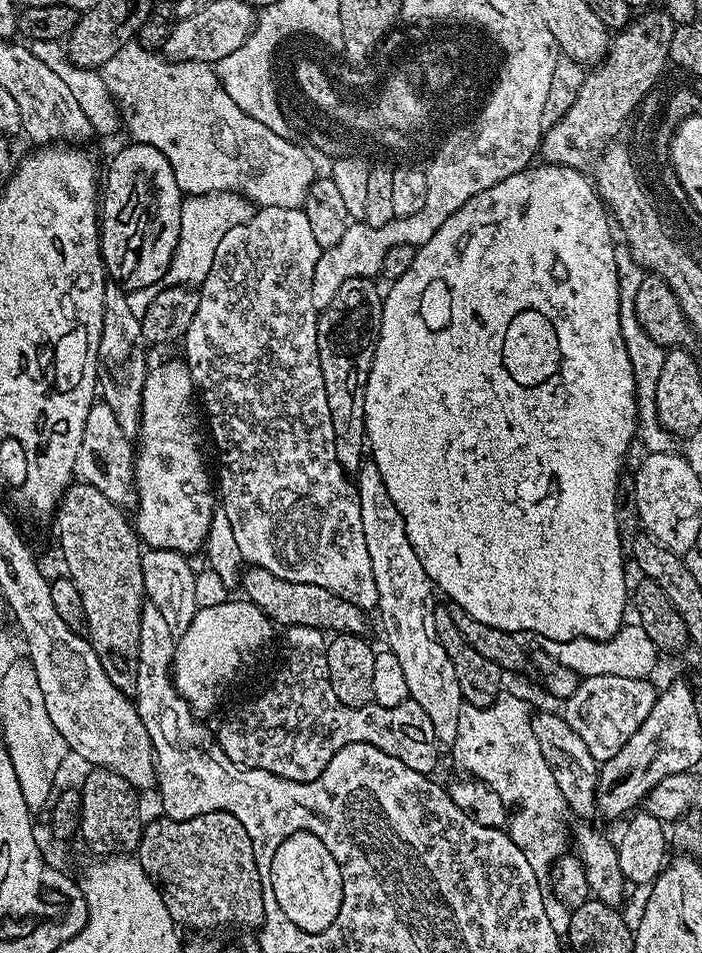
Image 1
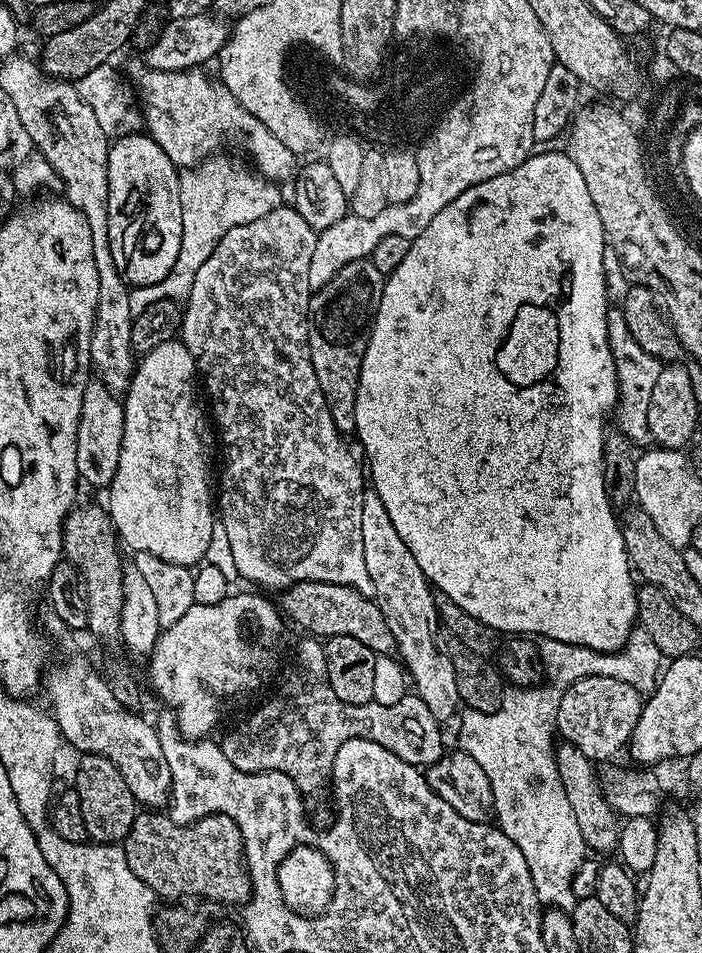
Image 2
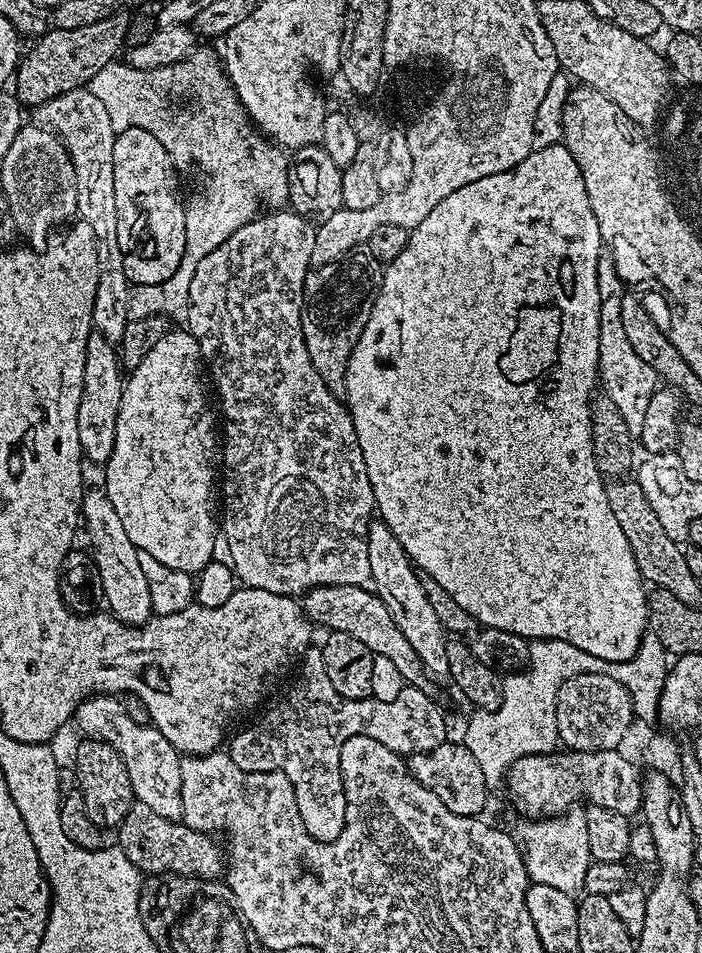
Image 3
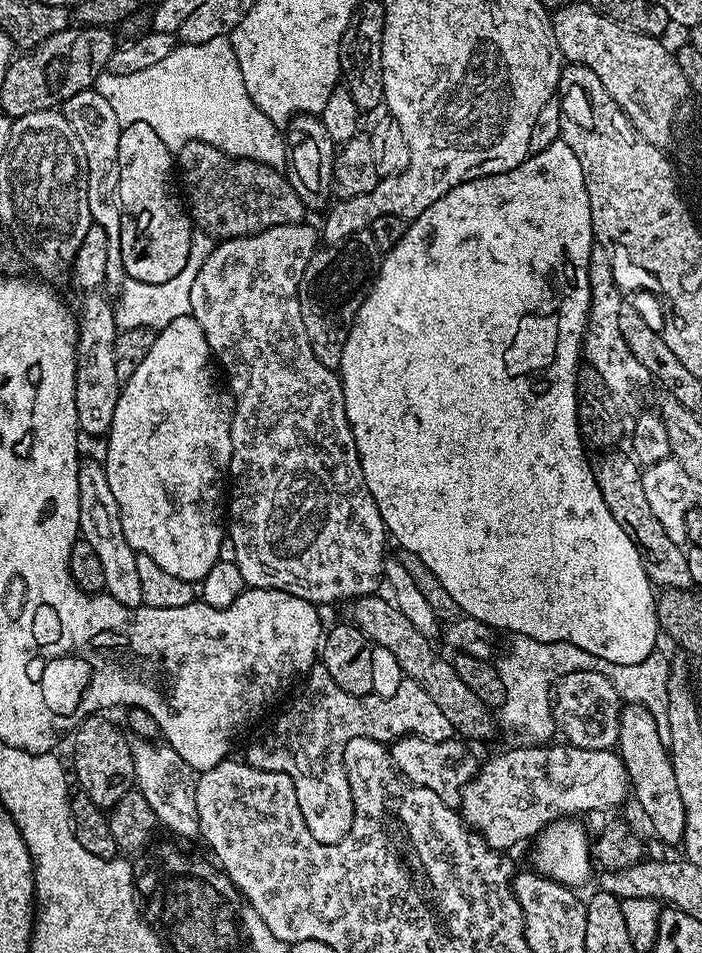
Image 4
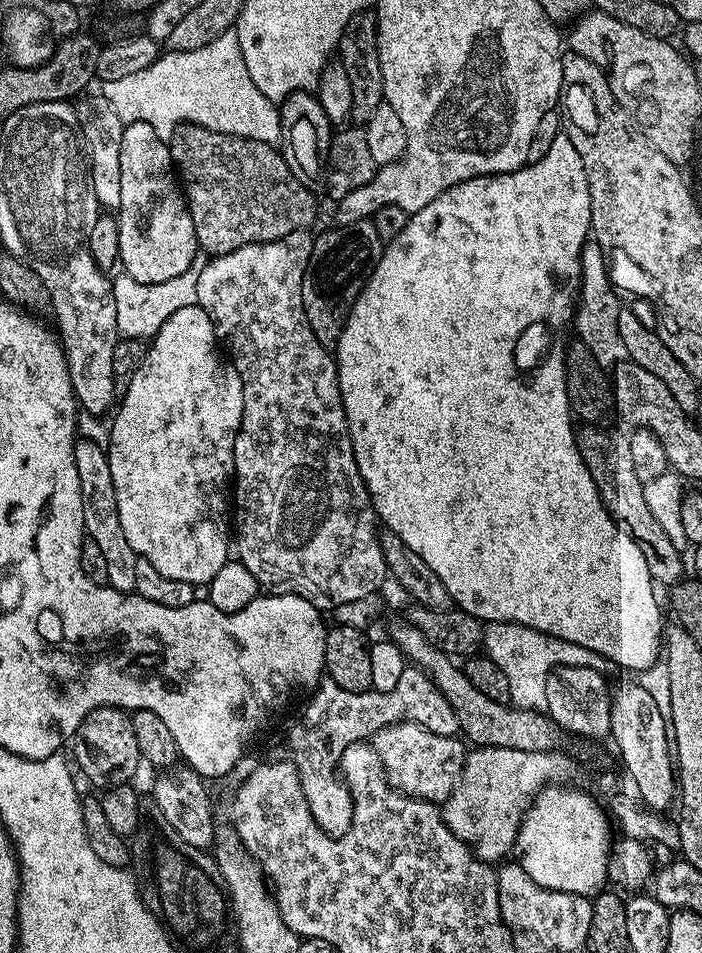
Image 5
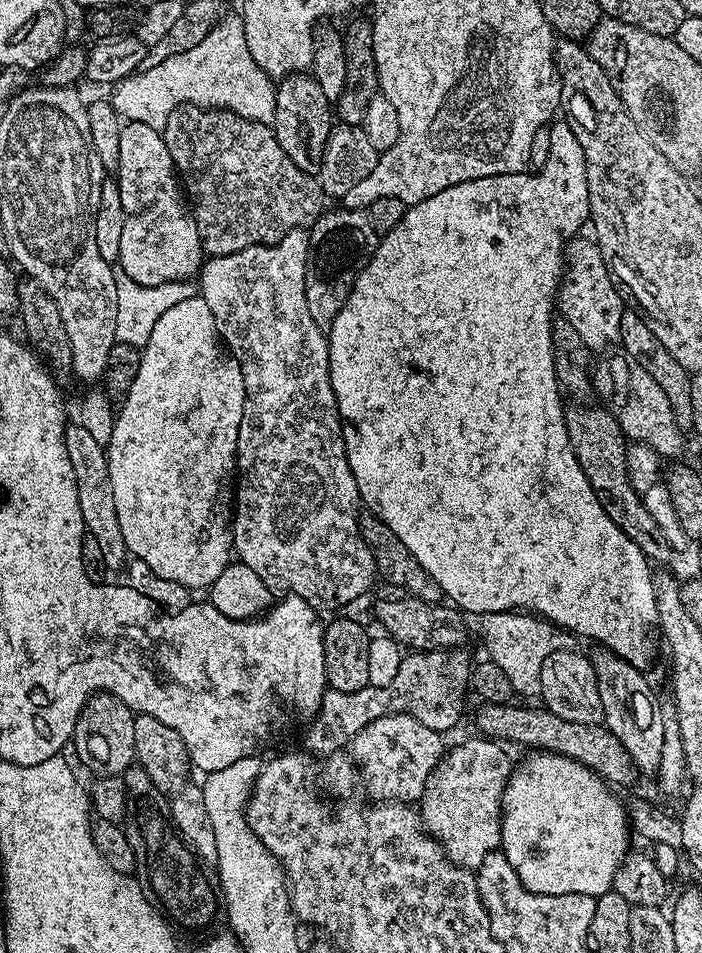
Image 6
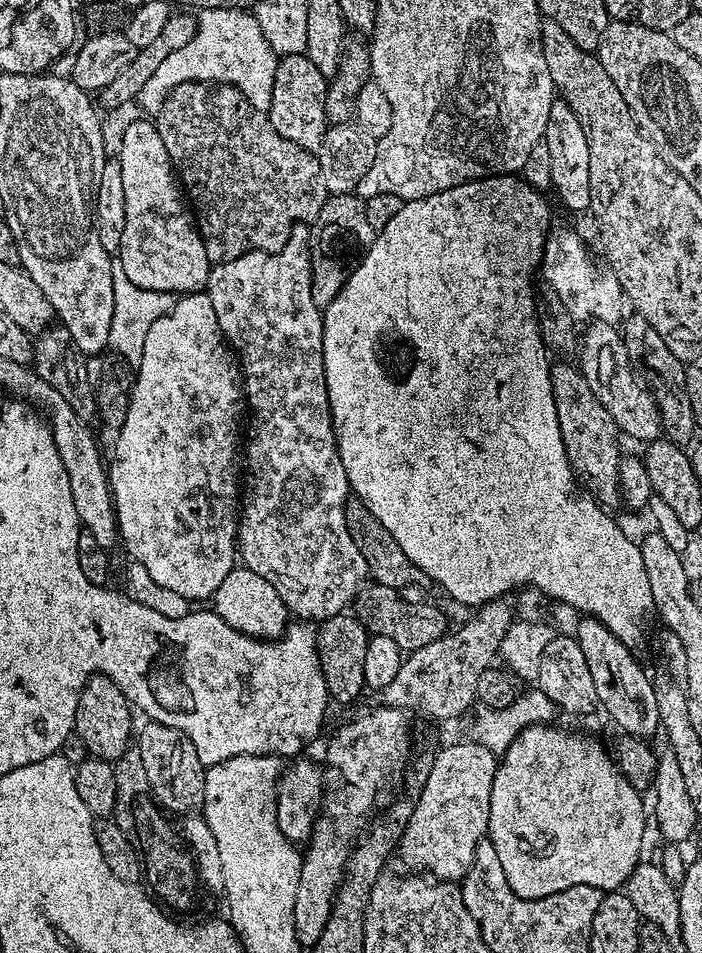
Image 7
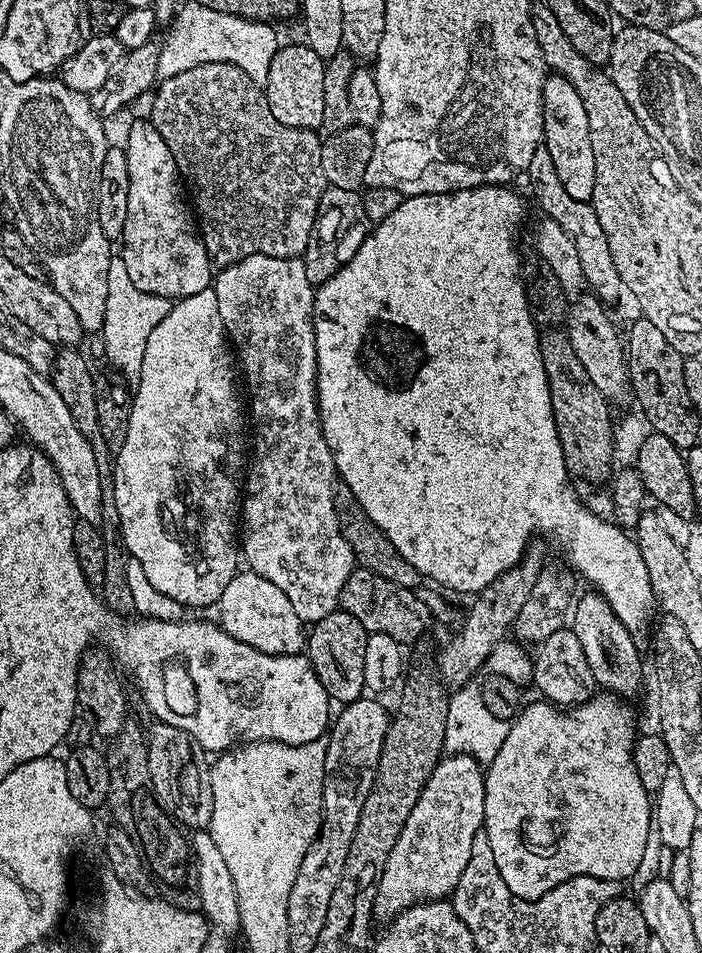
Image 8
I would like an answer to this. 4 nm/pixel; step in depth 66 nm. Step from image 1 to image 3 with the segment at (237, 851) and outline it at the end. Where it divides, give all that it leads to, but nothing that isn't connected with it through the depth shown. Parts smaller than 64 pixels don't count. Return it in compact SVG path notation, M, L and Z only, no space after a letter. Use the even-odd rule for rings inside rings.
M133 802L130 810L126 810L126 818L122 818L118 835L118 847L141 873L153 872L160 877L165 874L197 876L199 880L220 880L225 875L225 849L221 845L219 848L209 833L194 830L180 820L162 818L162 814L154 814L154 810L145 804Z

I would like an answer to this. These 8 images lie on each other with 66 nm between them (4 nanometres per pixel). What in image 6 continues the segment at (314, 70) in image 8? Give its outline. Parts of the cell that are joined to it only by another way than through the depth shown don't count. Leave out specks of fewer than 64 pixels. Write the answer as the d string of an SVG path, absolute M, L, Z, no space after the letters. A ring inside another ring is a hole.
M307 71L294 72L276 84L276 119L274 131L282 150L304 172L316 174L322 162L327 136L334 127L334 108L322 94L322 86Z

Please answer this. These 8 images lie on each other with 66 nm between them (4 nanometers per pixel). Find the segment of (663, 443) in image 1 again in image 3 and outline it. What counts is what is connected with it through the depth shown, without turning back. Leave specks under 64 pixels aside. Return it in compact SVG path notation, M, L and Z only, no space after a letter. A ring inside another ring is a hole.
M602 250L598 254L598 380L602 385L603 395L618 406L618 414L622 414L622 422L626 422L626 430L630 430L633 438L642 434L646 409L649 407L650 398L658 389L658 377L654 370L650 370L647 362L642 362L626 339L622 326L622 298L626 295L626 285L618 274L618 266L614 262L614 254Z

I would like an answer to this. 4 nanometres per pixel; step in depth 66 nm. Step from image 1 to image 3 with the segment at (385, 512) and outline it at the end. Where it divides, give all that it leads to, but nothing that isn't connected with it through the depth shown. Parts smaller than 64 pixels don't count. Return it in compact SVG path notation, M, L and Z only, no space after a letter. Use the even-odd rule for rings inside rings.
M376 518L368 525L368 553L370 554L370 574L372 588L386 604L394 621L401 627L407 641L414 646L415 653L424 664L428 675L432 678L448 676L446 662L446 646L448 640L442 622L438 622L438 614L434 614L434 606L430 606L430 598L426 590L422 590L421 573L411 558L402 550L402 542L394 538L390 526Z

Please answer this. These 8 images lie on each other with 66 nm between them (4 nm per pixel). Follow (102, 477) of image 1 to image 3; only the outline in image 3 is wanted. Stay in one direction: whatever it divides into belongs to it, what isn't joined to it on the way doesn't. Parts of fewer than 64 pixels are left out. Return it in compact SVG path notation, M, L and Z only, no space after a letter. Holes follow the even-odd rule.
M94 334L88 340L86 346L86 374L84 375L84 389L82 398L78 402L78 442L80 451L85 461L93 460L97 466L108 463L110 454L114 450L114 434L118 430L118 406L122 406L122 394L124 393L125 377L122 373L122 365L117 349L105 336Z

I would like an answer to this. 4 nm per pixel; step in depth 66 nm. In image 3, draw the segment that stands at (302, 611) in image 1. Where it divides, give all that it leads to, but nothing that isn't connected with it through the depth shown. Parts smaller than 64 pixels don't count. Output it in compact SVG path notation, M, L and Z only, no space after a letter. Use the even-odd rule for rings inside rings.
M328 584L326 587L314 587L302 598L302 607L308 619L317 627L324 626L327 631L349 634L358 642L365 643L375 656L384 657L394 663L401 673L405 685L424 691L431 691L433 679L428 675L424 664L414 651L414 646L407 641L401 627L394 621L390 610L379 595L371 589L345 584Z

